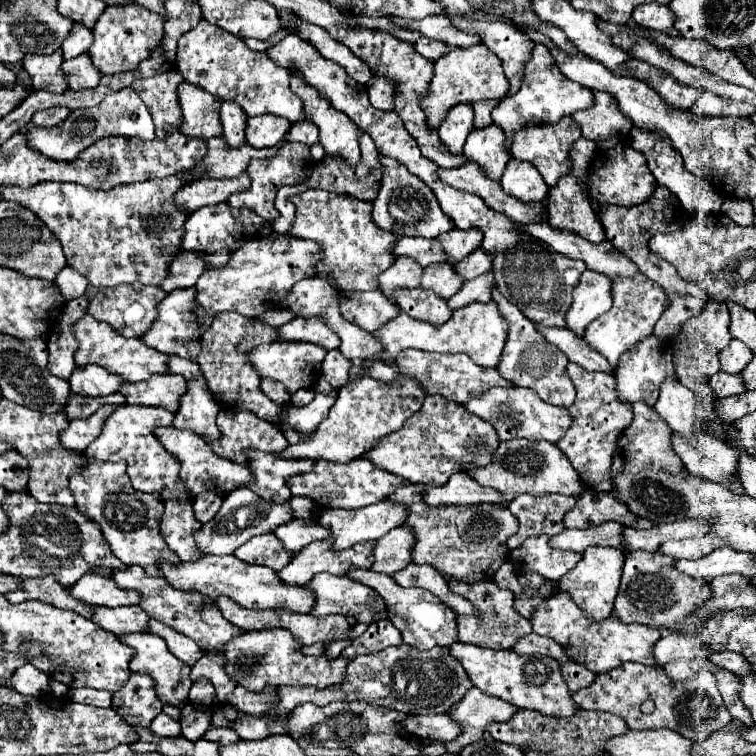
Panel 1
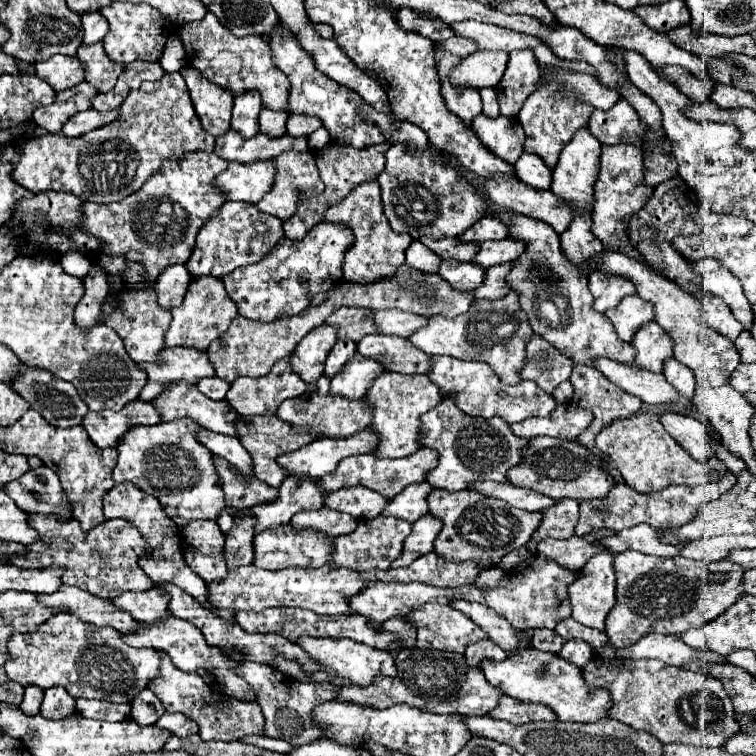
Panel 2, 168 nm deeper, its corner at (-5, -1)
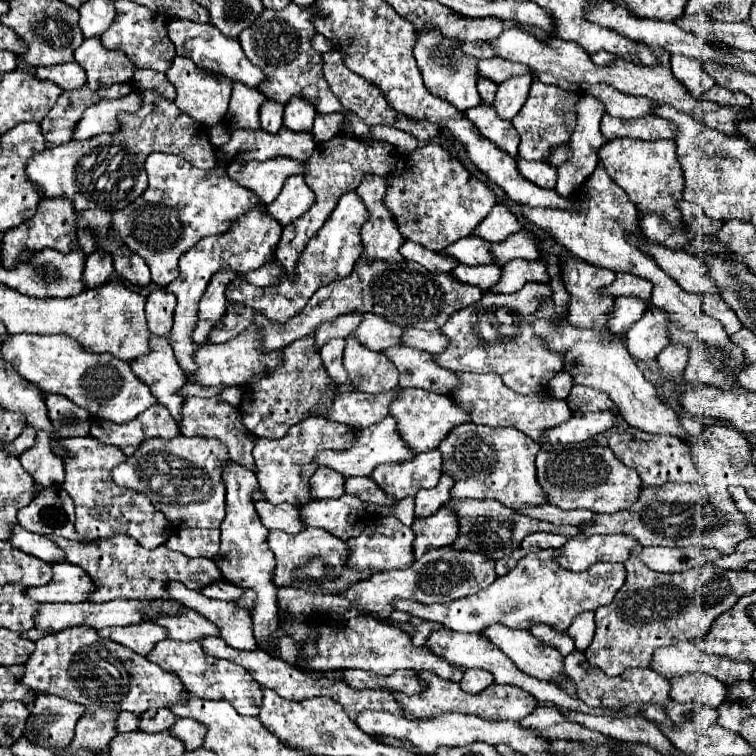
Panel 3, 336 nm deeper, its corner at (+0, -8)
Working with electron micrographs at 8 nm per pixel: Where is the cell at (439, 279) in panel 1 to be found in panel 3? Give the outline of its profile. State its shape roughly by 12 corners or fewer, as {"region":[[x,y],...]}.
{"region":[[464,266],[452,274],[482,290],[492,288],[500,276],[500,266]]}

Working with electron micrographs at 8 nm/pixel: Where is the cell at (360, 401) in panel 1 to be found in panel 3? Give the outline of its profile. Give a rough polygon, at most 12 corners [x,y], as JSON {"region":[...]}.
{"region":[[402,388],[390,414],[414,452],[434,450],[472,406]]}

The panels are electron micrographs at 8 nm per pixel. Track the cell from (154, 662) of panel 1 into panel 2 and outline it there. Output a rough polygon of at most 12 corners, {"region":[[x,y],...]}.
{"region":[[161,657],[149,689],[203,741],[263,733],[257,701],[237,701]]}

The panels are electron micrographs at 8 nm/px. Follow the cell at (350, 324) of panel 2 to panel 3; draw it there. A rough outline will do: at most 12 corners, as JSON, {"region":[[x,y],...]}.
{"region":[[364,314],[356,338],[370,350],[400,344],[402,328]]}

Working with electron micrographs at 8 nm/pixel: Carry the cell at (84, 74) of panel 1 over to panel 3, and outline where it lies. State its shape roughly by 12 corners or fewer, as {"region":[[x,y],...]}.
{"region":[[84,38],[74,58],[92,90],[130,82],[134,64],[122,50]]}

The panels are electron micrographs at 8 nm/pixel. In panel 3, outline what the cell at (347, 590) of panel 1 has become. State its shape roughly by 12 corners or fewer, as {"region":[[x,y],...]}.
{"region":[[526,554],[488,588],[448,604],[396,600],[450,630],[492,624],[564,632],[614,600],[624,564],[562,568]]}

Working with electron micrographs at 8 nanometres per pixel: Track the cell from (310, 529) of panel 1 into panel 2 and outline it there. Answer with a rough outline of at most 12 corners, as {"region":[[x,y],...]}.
{"region":[[333,509],[295,513],[295,529],[317,529],[333,539],[357,519]]}

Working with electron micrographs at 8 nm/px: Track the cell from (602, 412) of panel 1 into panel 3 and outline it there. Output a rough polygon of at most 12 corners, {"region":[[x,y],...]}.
{"region":[[576,384],[568,396],[572,412],[616,410],[602,390]]}

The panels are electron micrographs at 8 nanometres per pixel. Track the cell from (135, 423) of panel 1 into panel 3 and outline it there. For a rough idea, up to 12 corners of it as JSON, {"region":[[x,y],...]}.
{"region":[[152,438],[112,470],[174,526],[220,528],[212,438]]}

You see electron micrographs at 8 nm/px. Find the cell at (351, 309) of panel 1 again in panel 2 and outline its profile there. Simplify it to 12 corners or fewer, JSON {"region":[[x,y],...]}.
{"region":[[399,309],[373,311],[379,333],[409,337],[425,317]]}

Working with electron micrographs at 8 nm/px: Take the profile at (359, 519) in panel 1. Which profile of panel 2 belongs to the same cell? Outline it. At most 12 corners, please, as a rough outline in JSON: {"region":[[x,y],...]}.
{"region":[[425,481],[387,501],[381,515],[415,523],[427,515]]}

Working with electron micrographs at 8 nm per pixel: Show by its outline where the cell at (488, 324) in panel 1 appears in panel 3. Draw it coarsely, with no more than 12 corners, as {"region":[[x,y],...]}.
{"region":[[552,288],[484,292],[452,314],[454,372],[496,372],[518,394],[546,392],[564,354],[530,320]]}

